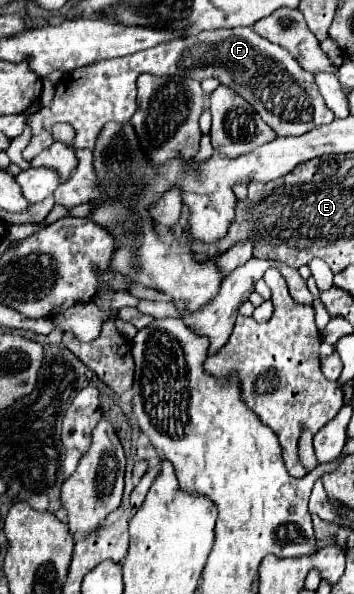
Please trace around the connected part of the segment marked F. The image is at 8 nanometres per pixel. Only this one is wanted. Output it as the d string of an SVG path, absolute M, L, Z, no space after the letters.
M251 27L203 31L185 39L171 39L171 43L161 43L159 47L151 47L135 55L105 59L63 75L55 85L55 97L51 105L41 107L29 117L31 141L23 149L23 159L31 161L37 153L55 143L55 123L69 123L75 129L71 143L73 149L93 151L95 139L99 137L99 131L103 131L105 123L131 121L133 113L137 111L135 81L141 73L151 73L155 77L181 75L199 81L217 77L223 85L235 89L243 99L247 99L277 135L303 135L313 127L331 123L335 119L333 111L323 103L319 87L315 87L313 75L299 67L297 59L291 57L289 51L259 37Z

